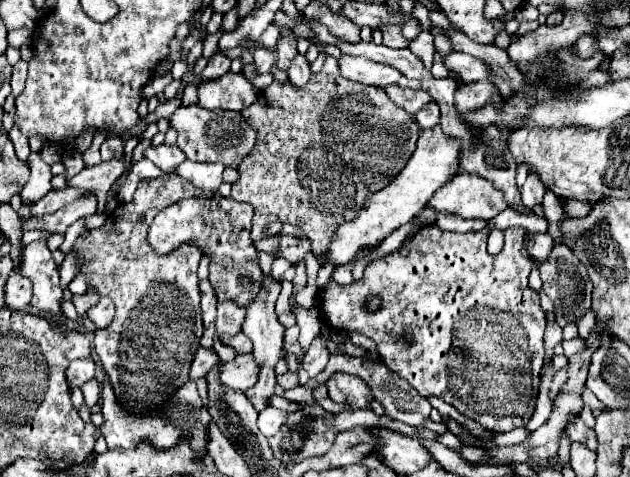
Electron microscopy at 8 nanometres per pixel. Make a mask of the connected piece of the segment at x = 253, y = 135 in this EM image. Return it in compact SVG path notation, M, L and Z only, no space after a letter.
M193 104L187 108L179 106L169 122L179 132L177 146L187 154L191 162L221 162L231 168L239 168L241 160L249 156L251 150L257 146L257 130L241 116L241 112L205 110Z

